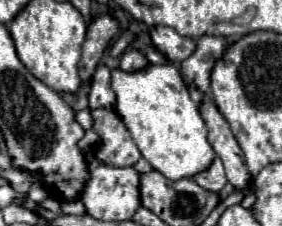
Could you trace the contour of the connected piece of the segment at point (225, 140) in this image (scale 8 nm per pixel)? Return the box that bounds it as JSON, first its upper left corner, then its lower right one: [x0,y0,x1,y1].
[200,94,250,190]

